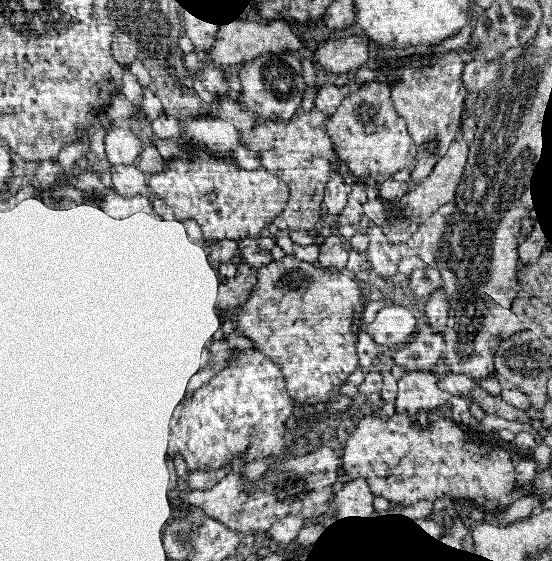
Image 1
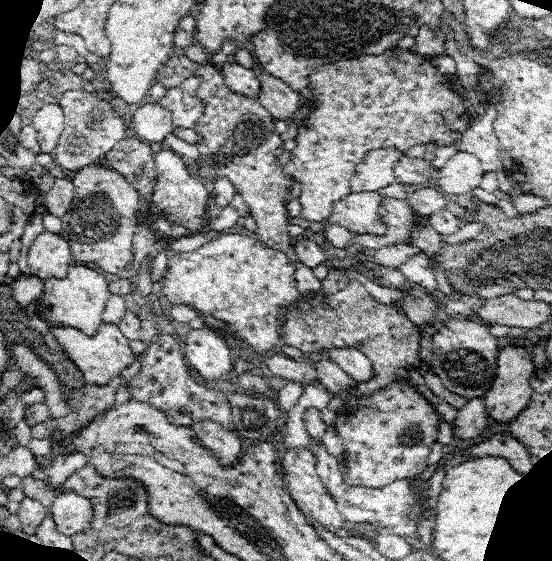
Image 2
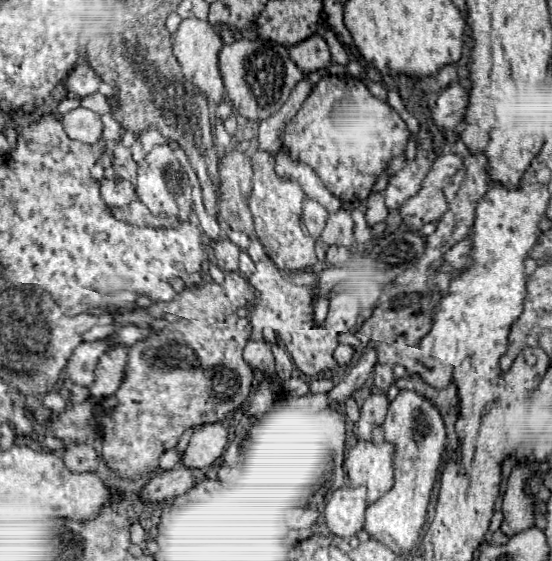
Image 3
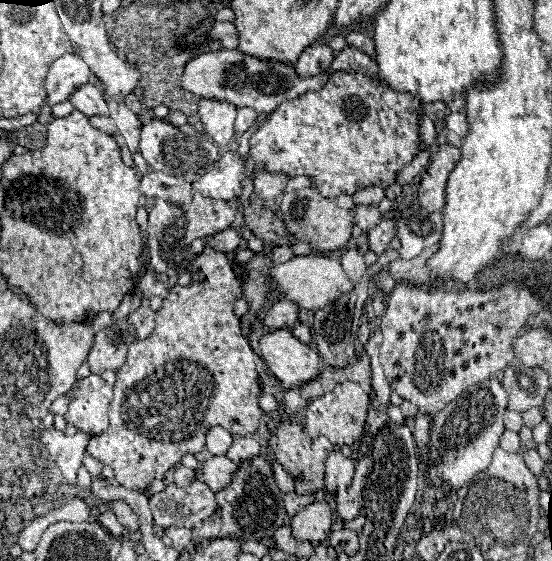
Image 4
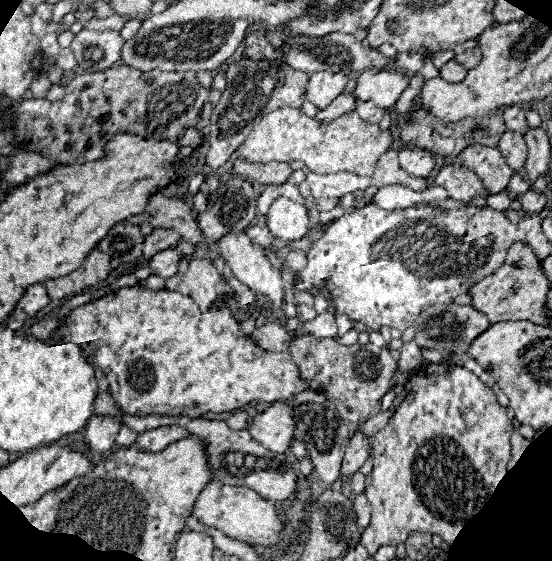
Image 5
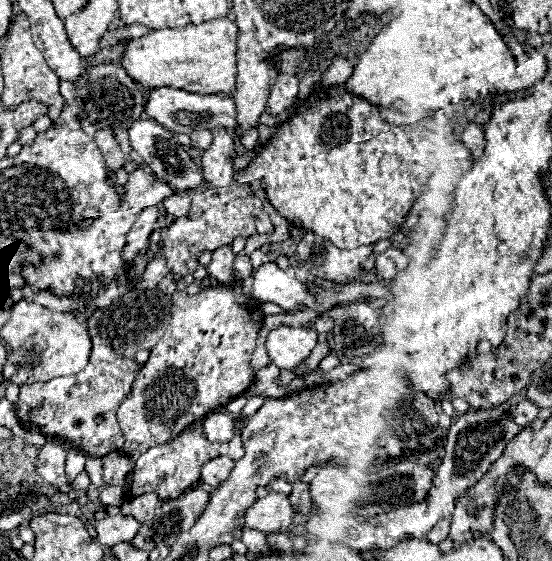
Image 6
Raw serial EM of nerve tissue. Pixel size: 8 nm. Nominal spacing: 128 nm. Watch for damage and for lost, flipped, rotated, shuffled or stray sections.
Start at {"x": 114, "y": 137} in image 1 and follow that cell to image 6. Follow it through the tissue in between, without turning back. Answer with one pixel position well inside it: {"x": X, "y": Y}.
{"x": 49, "y": 36}

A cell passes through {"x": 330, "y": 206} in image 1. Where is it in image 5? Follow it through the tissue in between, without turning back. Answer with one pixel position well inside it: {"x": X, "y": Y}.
{"x": 164, "y": 264}

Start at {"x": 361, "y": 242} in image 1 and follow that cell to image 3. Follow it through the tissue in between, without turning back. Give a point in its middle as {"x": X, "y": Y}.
{"x": 337, "y": 256}

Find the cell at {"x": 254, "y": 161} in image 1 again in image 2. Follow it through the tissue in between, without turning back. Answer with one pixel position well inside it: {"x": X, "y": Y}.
{"x": 381, "y": 294}

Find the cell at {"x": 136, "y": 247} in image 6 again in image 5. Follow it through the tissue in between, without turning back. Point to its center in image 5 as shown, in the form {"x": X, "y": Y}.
{"x": 375, "y": 423}

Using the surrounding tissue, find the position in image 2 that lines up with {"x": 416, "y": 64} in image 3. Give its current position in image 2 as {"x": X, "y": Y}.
{"x": 431, "y": 517}

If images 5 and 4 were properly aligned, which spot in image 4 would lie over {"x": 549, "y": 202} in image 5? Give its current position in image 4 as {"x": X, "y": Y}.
{"x": 104, "y": 519}

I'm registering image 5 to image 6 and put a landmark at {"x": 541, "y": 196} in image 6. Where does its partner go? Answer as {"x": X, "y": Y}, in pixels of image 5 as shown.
{"x": 9, "y": 216}

